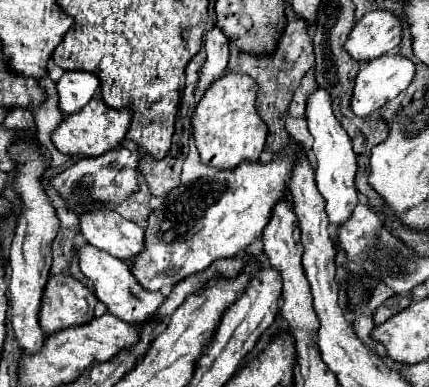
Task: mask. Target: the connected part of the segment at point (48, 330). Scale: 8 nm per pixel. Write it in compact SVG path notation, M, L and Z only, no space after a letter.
M49 275L43 297L39 325L45 335L57 333L67 325L83 325L93 319L97 297L71 275Z

